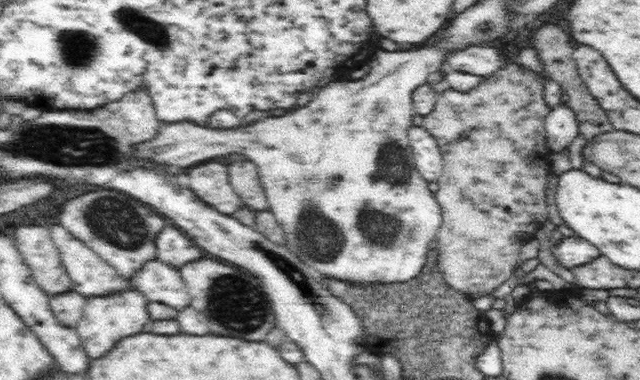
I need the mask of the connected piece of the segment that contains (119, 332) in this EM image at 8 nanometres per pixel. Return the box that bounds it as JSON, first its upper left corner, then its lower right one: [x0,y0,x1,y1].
[75,289,151,361]

